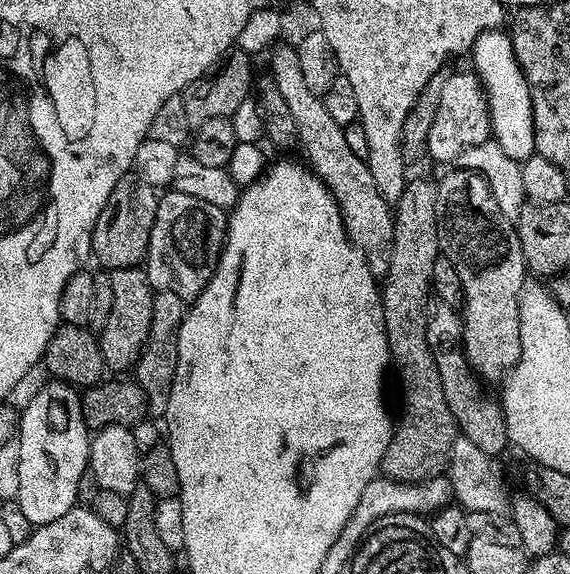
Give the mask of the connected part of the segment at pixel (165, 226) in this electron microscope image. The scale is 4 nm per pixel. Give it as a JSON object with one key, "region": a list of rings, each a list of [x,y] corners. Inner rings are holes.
{"region":[[[166,191],[157,201],[149,248],[143,261],[149,285],[158,292],[171,290],[171,294],[179,294],[187,302],[196,300],[217,269],[226,227],[226,209],[211,206],[211,202],[203,202],[195,194]]]}

